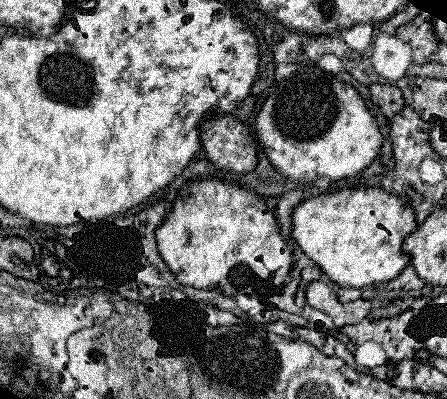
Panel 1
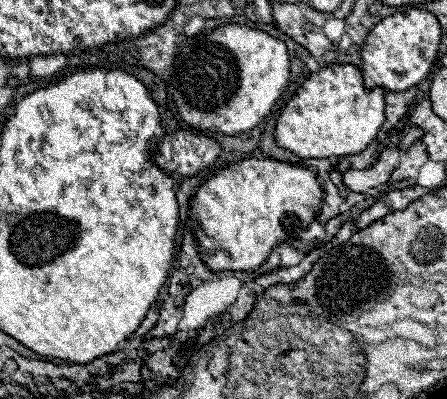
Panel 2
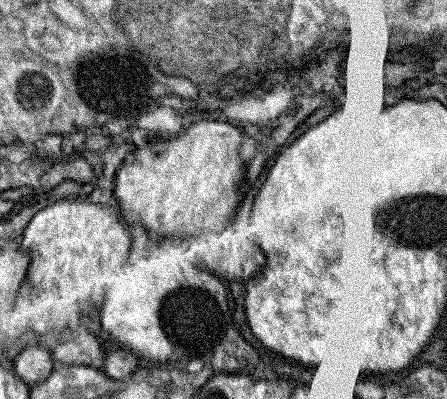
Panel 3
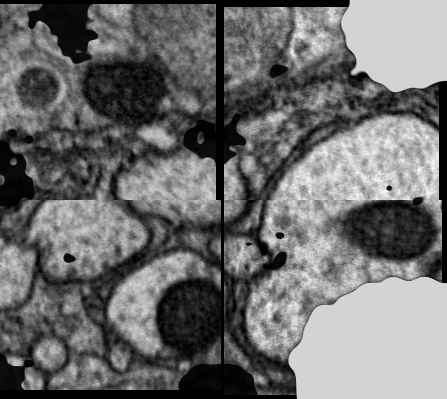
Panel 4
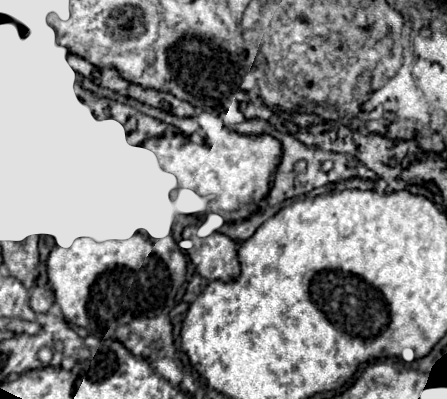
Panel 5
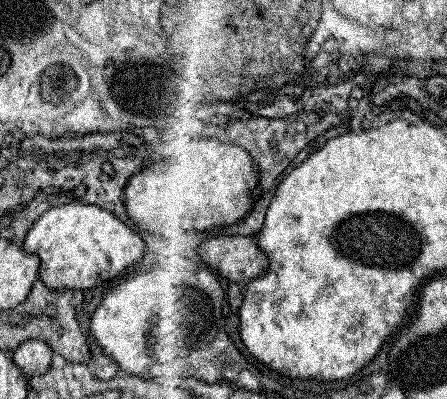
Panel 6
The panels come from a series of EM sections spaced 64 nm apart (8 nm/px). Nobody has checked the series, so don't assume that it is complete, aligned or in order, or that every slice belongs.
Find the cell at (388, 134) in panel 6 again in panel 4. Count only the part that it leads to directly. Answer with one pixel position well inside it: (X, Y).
(361, 217)

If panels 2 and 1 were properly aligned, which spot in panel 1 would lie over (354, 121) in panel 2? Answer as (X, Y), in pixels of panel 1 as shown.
(368, 257)

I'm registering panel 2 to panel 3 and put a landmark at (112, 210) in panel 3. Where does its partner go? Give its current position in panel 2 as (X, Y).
(309, 155)

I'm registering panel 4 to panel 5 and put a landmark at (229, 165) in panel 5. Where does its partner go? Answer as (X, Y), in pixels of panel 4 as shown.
(197, 186)

